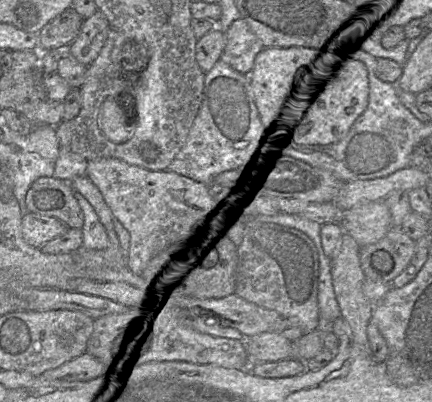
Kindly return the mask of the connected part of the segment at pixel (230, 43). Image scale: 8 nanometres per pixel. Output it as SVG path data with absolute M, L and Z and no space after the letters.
M243 18L234 20L224 31L222 58L237 71L251 72L256 55L264 47Z

